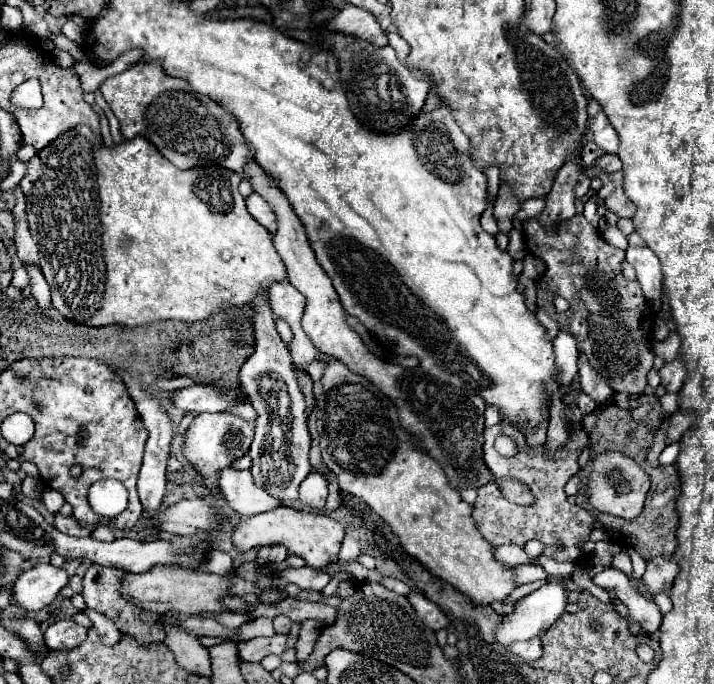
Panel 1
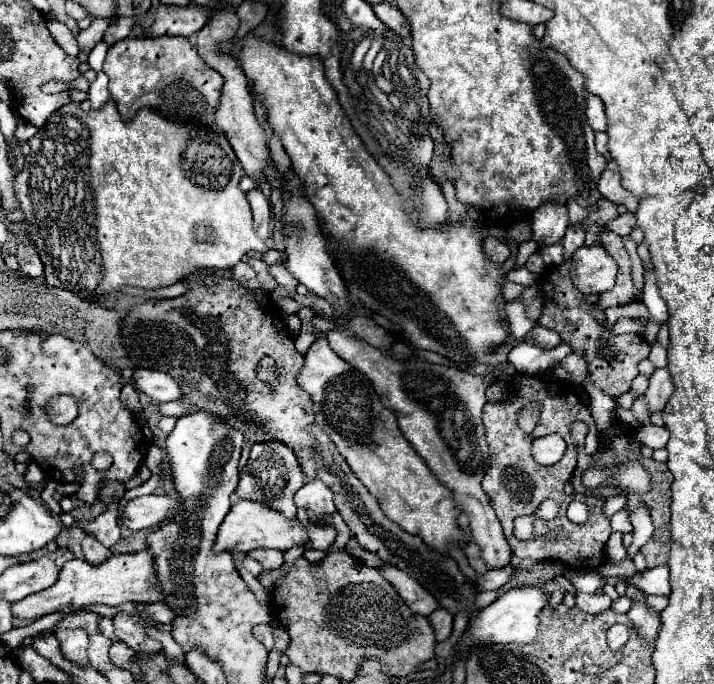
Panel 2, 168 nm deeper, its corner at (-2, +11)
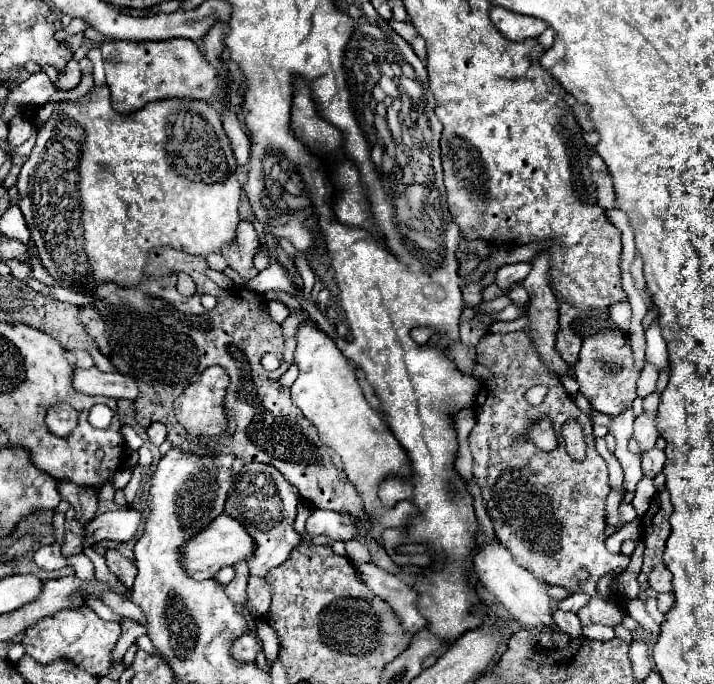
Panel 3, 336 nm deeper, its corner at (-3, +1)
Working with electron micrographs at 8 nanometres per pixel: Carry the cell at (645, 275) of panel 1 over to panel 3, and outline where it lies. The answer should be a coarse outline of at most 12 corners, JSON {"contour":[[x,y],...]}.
{"contour":[[660,324],[646,330],[646,362],[658,372],[668,370],[668,352]]}

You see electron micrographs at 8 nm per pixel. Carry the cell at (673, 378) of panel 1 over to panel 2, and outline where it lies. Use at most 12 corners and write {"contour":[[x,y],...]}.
{"contour":[[657,368],[645,392],[649,412],[665,408],[673,394],[667,368]]}

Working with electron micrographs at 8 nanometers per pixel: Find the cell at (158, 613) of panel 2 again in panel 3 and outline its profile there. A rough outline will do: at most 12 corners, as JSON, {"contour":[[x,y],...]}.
{"contour":[[102,594],[100,600],[114,612],[146,622],[144,612],[118,594]]}

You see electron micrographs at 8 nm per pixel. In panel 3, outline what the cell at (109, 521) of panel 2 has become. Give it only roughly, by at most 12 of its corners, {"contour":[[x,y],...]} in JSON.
{"contour":[[108,550],[108,568],[126,588],[132,588],[136,564]]}

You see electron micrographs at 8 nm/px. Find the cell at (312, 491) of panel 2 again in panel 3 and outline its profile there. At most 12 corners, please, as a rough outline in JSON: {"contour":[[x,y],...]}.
{"contour":[[316,508],[306,532],[348,542],[360,536],[352,514]]}

